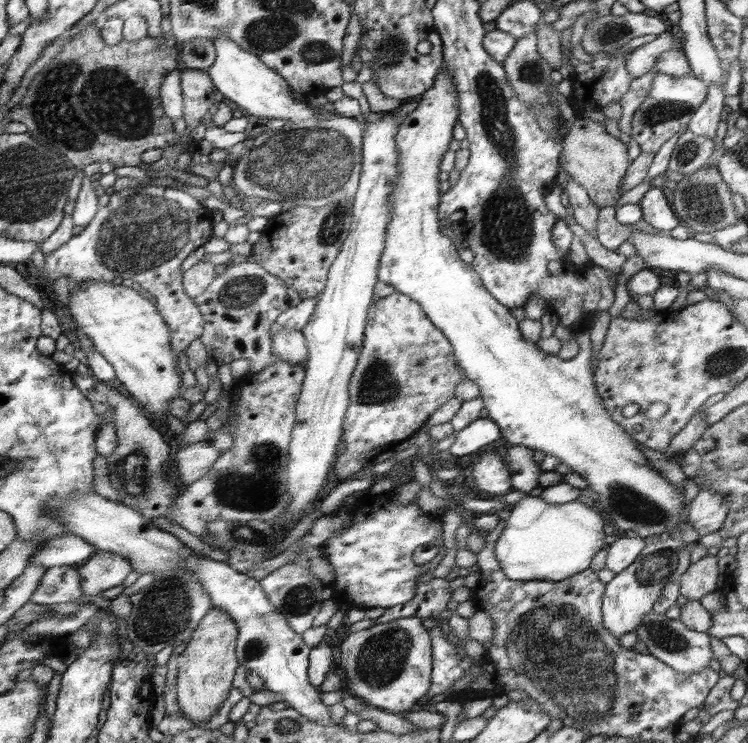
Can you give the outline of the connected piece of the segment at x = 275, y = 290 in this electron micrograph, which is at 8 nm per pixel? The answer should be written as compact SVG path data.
M237 259L229 263L228 267L220 268L216 277L214 277L214 281L208 285L206 291L193 298L193 300L196 302L205 320L205 328L199 339L207 348L208 360L215 362L219 366L228 364L232 360L238 360L238 358L248 358L250 359L250 365L247 372L260 373L260 371L264 371L266 367L273 364L271 327L274 324L274 320L285 310L298 305L302 301L302 296L294 288L286 286L280 278L270 274L258 263Z

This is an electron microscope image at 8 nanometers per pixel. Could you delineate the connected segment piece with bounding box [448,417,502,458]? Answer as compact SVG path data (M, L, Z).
M480 417L466 428L456 431L456 439L448 452L459 458L466 454L473 454L482 446L488 446L499 438L502 438L500 427L490 417Z

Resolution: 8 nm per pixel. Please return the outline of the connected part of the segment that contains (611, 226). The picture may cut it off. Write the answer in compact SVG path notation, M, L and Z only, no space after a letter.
M610 207L605 209L599 209L598 215L598 228L596 229L597 239L600 244L604 245L608 250L616 250L622 242L628 240L632 231L648 231L650 233L662 233L668 234L666 231L658 230L654 228L652 224L642 219L638 224L634 226L626 226L626 224L620 224L614 216L615 210Z

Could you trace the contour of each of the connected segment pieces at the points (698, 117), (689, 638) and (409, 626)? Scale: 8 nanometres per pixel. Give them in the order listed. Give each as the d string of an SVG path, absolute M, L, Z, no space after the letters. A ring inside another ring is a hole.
M709 84L707 86L707 98L690 118L687 131L700 137L716 138L719 122L722 121L725 98L723 86Z
M655 611L647 613L642 618L640 626L634 633L646 644L651 655L655 655L655 658L662 660L681 674L700 673L707 669L712 658L715 658L710 644L711 635L704 631L692 630L680 619L670 619Z
M397 618L352 632L337 647L335 667L346 673L352 695L386 712L402 714L412 711L416 700L420 702L431 690L433 645L430 644L430 632L424 628L421 618Z

